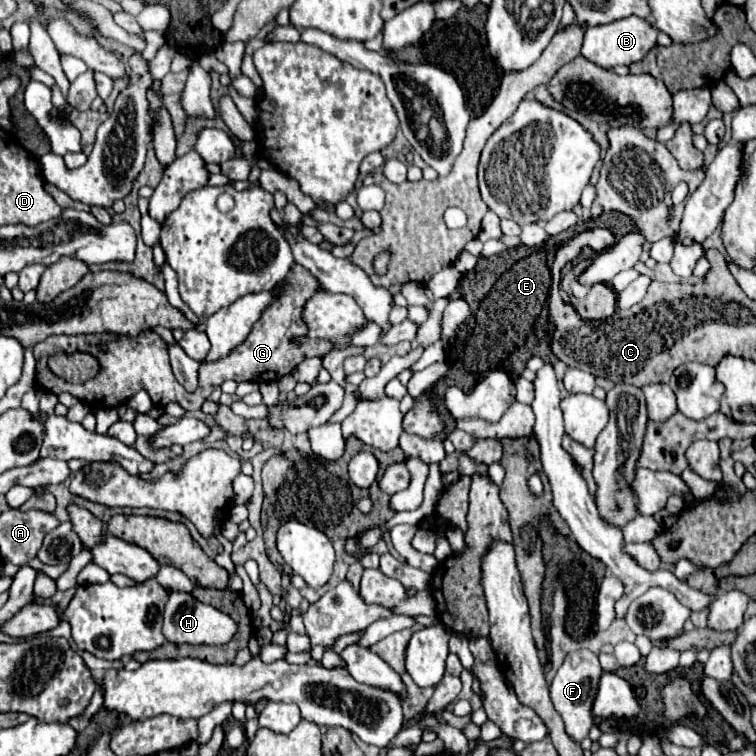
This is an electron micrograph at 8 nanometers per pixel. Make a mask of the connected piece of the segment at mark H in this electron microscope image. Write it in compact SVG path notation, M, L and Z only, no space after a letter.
M170 592L164 612L164 636L172 644L226 644L236 634L236 622L214 606L198 602L192 594Z

